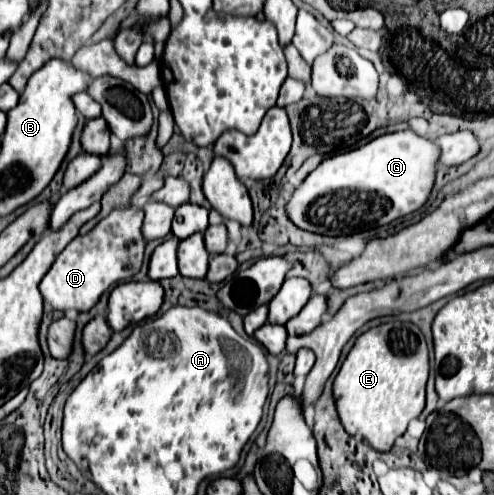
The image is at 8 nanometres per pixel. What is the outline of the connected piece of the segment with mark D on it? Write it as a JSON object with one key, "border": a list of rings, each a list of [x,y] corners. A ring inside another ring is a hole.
{"border":[[[153,174],[149,180],[143,180],[141,188],[135,196],[131,196],[129,204],[115,208],[105,220],[101,220],[91,232],[85,236],[77,236],[69,242],[69,246],[55,258],[53,266],[45,274],[39,284],[39,290],[55,310],[77,310],[87,312],[91,310],[99,296],[111,288],[113,284],[131,280],[143,264],[143,252],[147,240],[141,234],[143,226],[143,202],[153,198],[157,190],[163,188],[167,174]]]}

